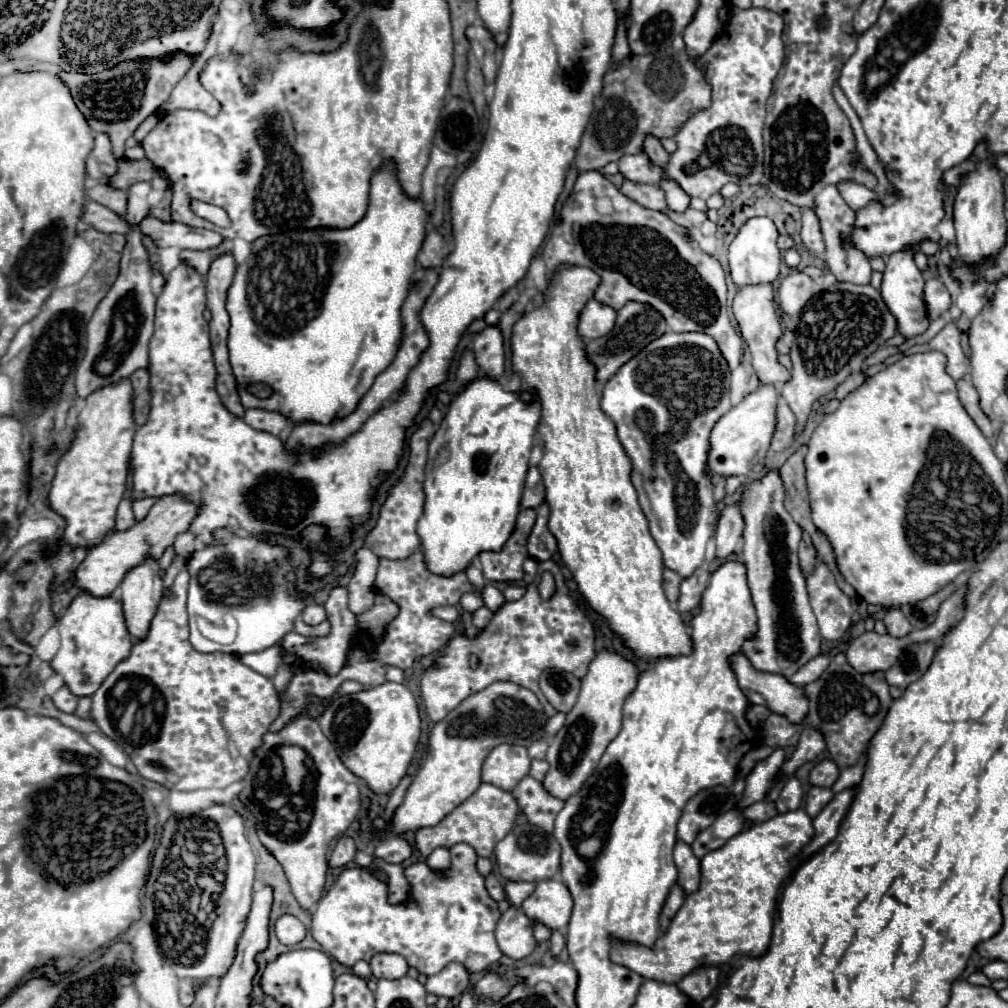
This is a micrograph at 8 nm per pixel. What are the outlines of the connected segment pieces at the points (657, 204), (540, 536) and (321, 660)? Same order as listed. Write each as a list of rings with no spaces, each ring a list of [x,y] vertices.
[[[624,180],[620,192],[644,208],[658,210],[658,212],[670,210],[666,204],[666,196],[664,196],[662,188],[658,188],[654,184],[634,184],[632,180]]]
[[[546,502],[540,504],[536,508],[536,512],[538,512],[538,518],[536,518],[536,524],[528,538],[528,554],[532,558],[546,560],[546,558],[552,558],[552,554],[558,550],[558,546],[556,546],[556,538],[548,530],[548,516],[550,516],[548,504]]]
[[[334,586],[330,590],[330,596],[328,596],[324,608],[326,608],[328,620],[332,624],[332,632],[328,636],[324,636],[324,638],[306,638],[306,636],[300,636],[296,632],[288,632],[282,638],[282,646],[284,646],[284,650],[288,650],[288,652],[296,654],[298,658],[302,658],[304,662],[308,662],[312,668],[322,668],[330,676],[334,676],[346,662],[346,652],[350,648],[350,640],[358,634],[358,622],[356,622],[356,616],[348,610],[348,590],[346,590],[346,586]]]

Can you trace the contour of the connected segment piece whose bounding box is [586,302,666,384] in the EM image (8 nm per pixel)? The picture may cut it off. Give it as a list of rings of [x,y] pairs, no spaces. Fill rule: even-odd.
[[[628,302],[622,310],[618,310],[618,318],[616,318],[616,326],[602,338],[598,340],[590,340],[586,342],[586,354],[588,360],[596,366],[596,382],[604,384],[622,364],[626,364],[632,356],[636,356],[646,344],[650,344],[652,340],[656,340],[658,336],[662,336],[666,332],[666,322],[664,318],[646,304],[638,304],[638,302]]]

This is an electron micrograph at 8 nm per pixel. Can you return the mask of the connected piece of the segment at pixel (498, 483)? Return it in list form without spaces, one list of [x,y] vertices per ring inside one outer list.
[[[478,376],[470,380],[454,396],[440,424],[440,430],[430,440],[424,480],[426,504],[424,516],[418,522],[418,536],[422,538],[422,552],[426,556],[430,572],[440,576],[452,576],[464,570],[482,550],[498,552],[510,538],[520,512],[520,498],[538,420],[540,402],[536,392],[532,394],[530,402],[524,402],[520,398],[520,392],[508,392],[498,380],[492,380],[488,376]]]

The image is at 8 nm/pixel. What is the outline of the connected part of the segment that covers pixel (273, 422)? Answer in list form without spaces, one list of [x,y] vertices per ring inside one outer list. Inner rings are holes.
[[[252,408],[252,410],[246,410],[244,418],[242,418],[248,426],[252,426],[254,430],[262,430],[262,432],[268,432],[268,434],[274,434],[274,436],[280,436],[280,432],[288,426],[292,426],[292,422],[282,416],[280,412],[270,412],[270,410],[258,410],[258,408]]]

